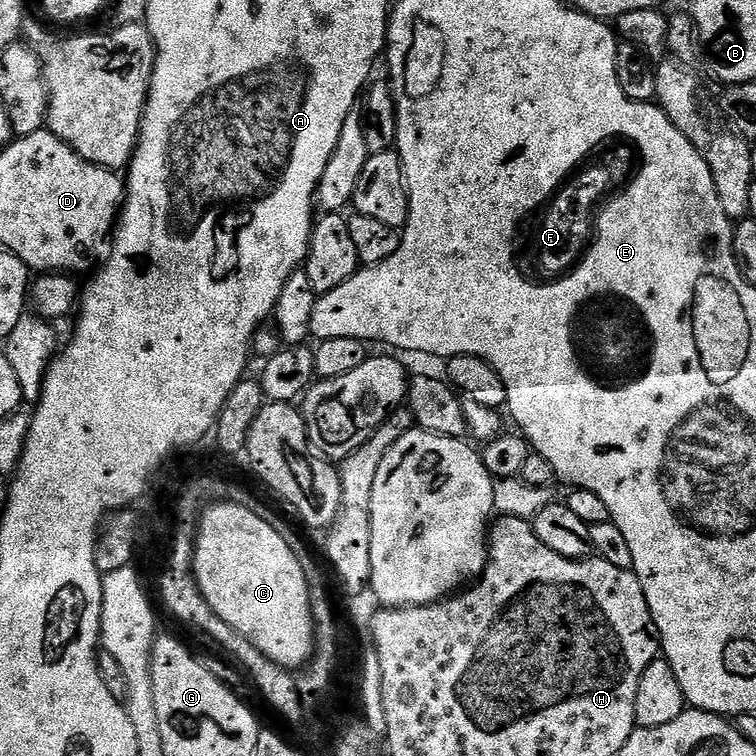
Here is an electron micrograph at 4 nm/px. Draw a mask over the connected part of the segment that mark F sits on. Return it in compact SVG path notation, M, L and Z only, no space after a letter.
M612 136L579 155L578 167L570 170L558 187L549 190L534 210L523 210L517 216L510 242L516 280L541 290L573 280L594 252L596 226L646 177L645 163L638 146L622 136Z

